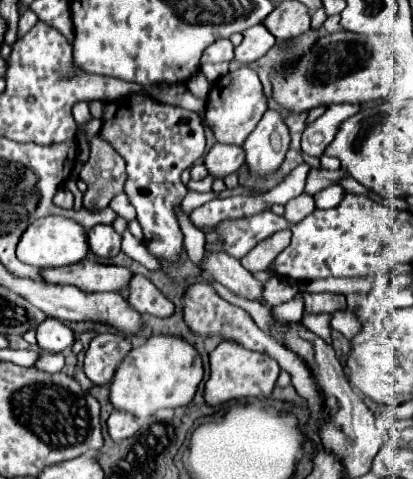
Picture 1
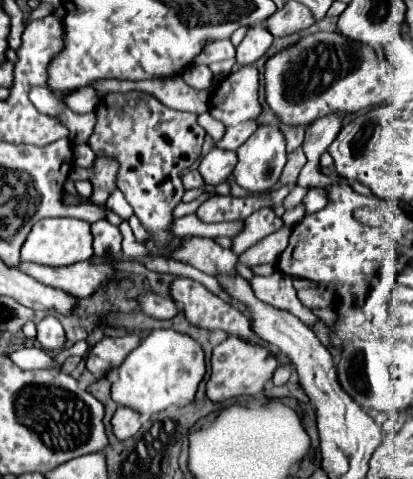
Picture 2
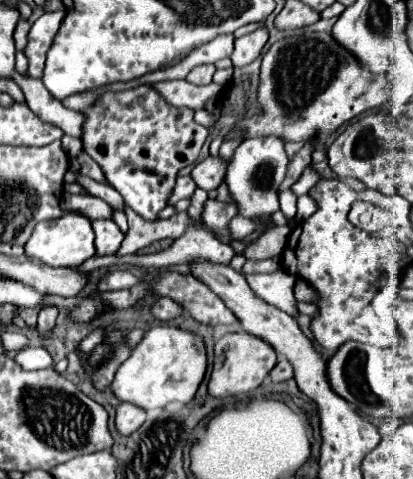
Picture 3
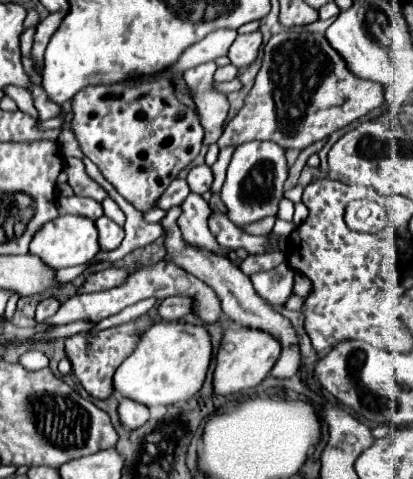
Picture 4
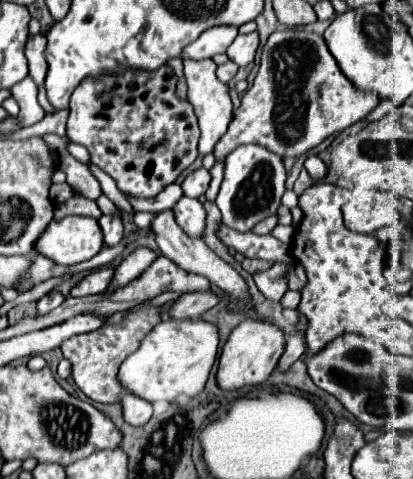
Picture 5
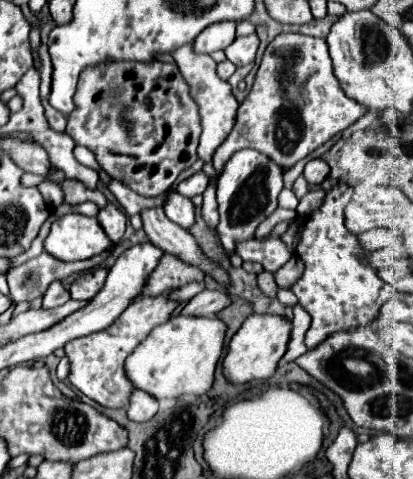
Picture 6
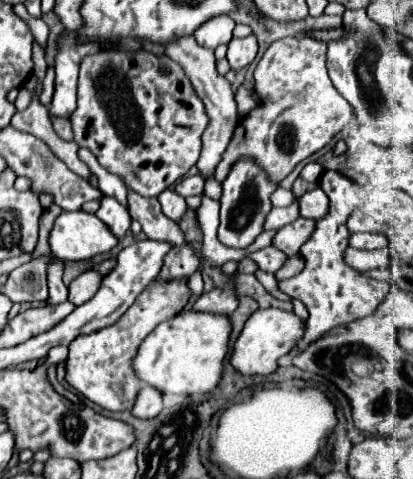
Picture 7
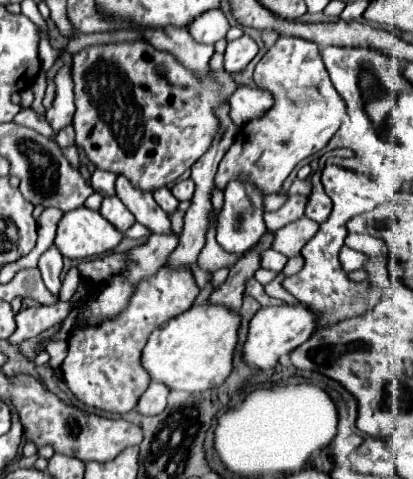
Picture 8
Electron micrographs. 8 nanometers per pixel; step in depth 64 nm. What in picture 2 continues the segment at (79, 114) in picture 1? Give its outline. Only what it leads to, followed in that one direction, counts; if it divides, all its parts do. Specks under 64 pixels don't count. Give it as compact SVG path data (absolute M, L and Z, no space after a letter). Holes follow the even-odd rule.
M86 87L72 93L68 97L66 105L73 112L85 114L94 111L99 102L99 93L91 87Z

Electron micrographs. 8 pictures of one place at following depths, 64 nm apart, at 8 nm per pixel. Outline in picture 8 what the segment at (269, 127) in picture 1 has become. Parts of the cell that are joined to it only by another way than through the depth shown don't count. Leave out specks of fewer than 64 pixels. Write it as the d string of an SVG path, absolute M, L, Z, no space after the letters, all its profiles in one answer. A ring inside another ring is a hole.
M232 180L232 184L228 184L224 194L226 194L226 198L224 198L224 208L220 212L220 218L218 218L216 240L224 248L224 252L244 254L246 250L256 246L260 236L266 232L266 226L262 220L264 196L260 196L260 192L256 192L256 188L252 188L250 184L236 184L234 180Z

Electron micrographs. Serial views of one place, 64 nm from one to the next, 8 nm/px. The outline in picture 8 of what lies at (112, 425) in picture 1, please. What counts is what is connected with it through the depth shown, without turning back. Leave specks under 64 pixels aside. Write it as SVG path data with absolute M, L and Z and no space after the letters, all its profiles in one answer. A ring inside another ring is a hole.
M152 382L148 386L148 390L142 394L140 402L138 402L138 412L142 414L160 414L166 408L166 400L168 400L168 386L162 382Z

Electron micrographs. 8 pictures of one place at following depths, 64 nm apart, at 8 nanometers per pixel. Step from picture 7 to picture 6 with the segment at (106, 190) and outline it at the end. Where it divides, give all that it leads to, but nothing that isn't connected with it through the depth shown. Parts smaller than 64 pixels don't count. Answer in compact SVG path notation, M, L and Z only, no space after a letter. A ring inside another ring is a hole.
M76 146L76 148L74 148L74 156L76 156L76 160L78 160L80 164L84 164L84 166L96 170L96 172L100 172L100 164L96 162L94 154L92 154L88 148L84 148L84 146ZM114 178L108 182L108 190L120 202L120 206L126 210L126 214L130 214L130 216L138 214L142 208L164 206L164 194L156 196L156 198L144 198L144 196L132 192L126 184L122 184L120 180L114 180Z

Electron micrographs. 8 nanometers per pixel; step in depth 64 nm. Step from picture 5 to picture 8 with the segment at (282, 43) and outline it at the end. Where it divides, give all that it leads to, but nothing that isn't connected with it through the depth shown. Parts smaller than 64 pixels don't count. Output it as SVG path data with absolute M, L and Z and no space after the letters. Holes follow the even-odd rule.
M280 36L258 62L254 80L258 88L272 92L276 104L262 118L242 126L236 142L224 154L218 166L216 188L226 190L228 182L242 180L250 182L256 190L268 196L282 190L284 180L298 162L316 154L328 144L328 140L340 128L346 108L344 100L332 88L324 62L320 60L318 46L302 38Z

